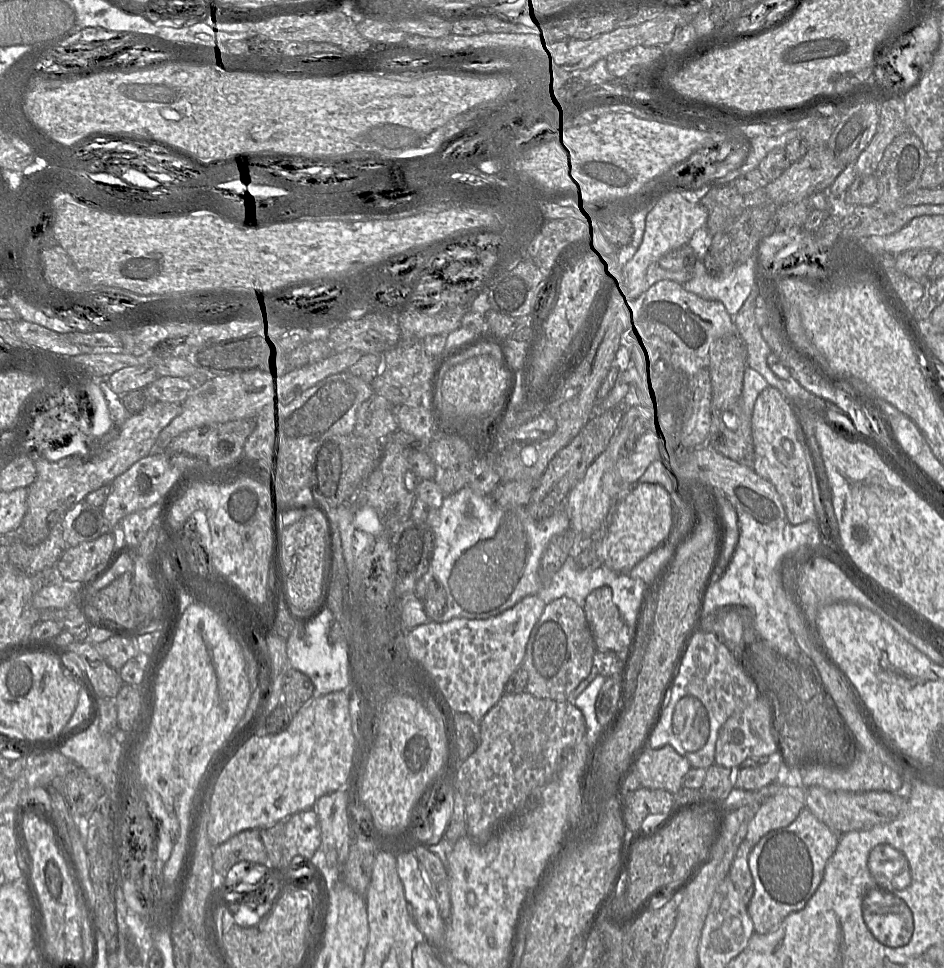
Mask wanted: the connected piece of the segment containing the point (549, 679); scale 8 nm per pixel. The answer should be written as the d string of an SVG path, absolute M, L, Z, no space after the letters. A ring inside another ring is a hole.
M561 597L545 605L532 629L522 666L528 674L526 692L554 701L567 701L569 695L591 672L596 646L583 607Z

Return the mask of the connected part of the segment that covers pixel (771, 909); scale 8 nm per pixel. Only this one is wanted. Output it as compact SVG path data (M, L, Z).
M805 807L789 826L769 832L752 848L749 868L754 894L747 908L755 934L773 931L788 915L806 905L820 885L839 839L838 833Z

